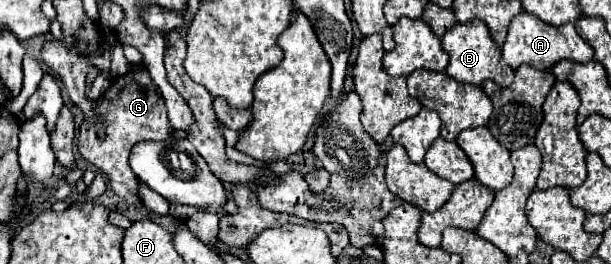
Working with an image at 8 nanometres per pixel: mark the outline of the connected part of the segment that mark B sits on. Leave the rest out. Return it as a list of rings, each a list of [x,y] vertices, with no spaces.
[[[457,22],[451,30],[445,32],[441,42],[445,52],[449,54],[449,66],[445,72],[457,82],[469,82],[479,86],[485,80],[493,80],[503,88],[513,82],[515,70],[509,64],[505,64],[501,56],[501,48],[493,44],[493,38],[489,38],[489,28],[485,26],[485,22],[469,22],[469,24]]]

